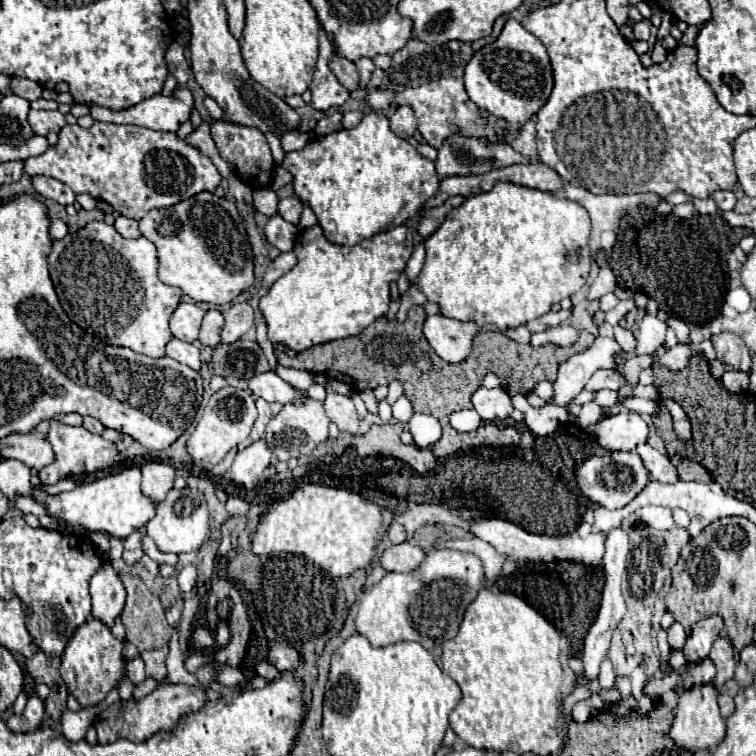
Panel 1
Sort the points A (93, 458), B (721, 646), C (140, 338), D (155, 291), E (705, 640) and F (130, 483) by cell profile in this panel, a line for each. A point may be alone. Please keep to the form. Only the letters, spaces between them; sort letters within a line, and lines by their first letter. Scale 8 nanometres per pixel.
A
B
C D
E
F

